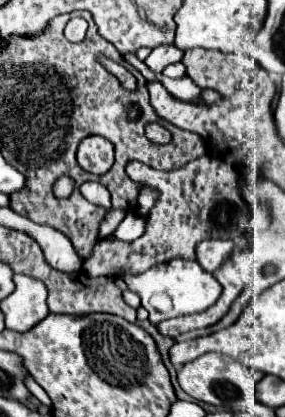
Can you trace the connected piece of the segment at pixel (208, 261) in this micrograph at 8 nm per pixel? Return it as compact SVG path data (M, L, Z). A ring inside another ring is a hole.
M205 240L197 246L197 262L207 272L217 272L231 256L233 242L231 240Z

